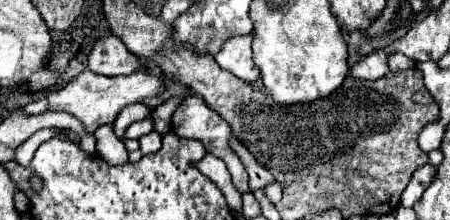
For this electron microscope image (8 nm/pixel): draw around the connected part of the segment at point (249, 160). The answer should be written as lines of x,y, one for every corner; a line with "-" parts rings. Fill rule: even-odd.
231,139
231,145
233,145
235,153
237,153
237,155
243,159
243,163
245,163
245,169
247,169
247,173
249,173
249,189
251,189
251,191
263,189
267,183
273,181
273,175
271,175
267,169
263,169
263,167
251,157
251,153
249,153
237,139

